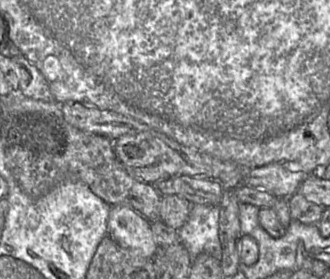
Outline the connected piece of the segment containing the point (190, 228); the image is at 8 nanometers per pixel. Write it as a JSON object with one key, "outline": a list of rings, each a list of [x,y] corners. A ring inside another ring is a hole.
{"outline":[[[192,204],[187,222],[177,229],[182,244],[192,259],[207,253],[221,261],[218,206]]]}

